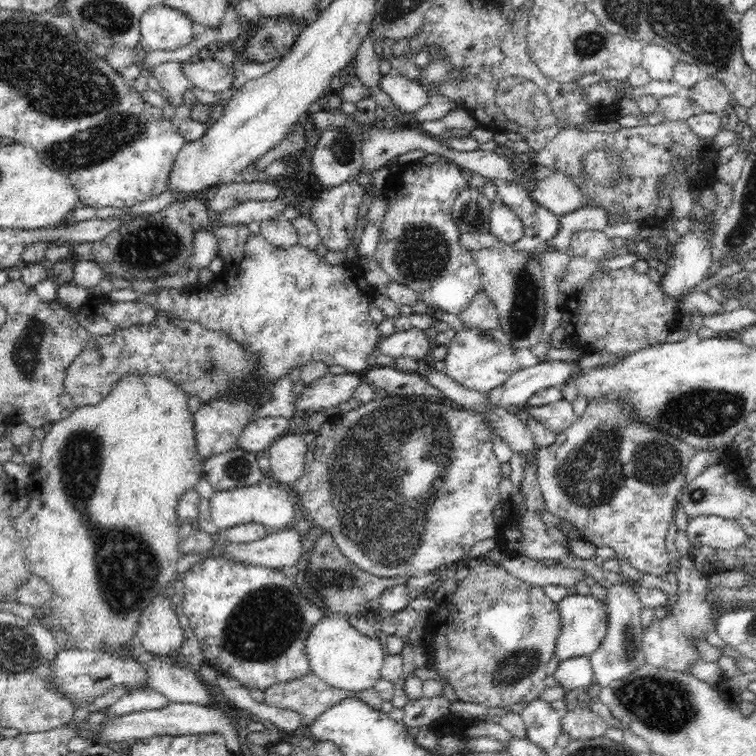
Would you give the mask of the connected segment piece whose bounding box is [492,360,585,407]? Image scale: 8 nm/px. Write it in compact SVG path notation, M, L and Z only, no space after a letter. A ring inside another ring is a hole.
M550 360L548 362L541 362L536 366L530 368L524 368L524 370L514 371L513 375L506 380L502 386L494 388L492 392L492 400L494 404L499 406L516 405L522 406L527 401L536 395L536 392L541 392L542 389L550 387L562 388L563 384L578 371L585 371L579 369L578 361L566 362Z

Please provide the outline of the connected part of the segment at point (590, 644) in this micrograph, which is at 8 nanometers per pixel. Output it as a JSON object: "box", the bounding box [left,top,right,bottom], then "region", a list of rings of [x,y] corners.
{"box":[556,595,608,661],"region":[[[591,595],[566,596],[560,600],[558,611],[560,611],[560,636],[556,644],[556,658],[564,661],[571,657],[586,656],[590,657],[602,644],[602,640],[608,634],[608,609],[606,602],[595,600]]]}

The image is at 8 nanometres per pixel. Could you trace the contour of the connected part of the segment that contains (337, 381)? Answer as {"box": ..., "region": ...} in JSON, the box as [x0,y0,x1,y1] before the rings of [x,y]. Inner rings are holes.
{"box":[295,371,362,413],"region":[[[327,371],[324,376],[306,385],[299,399],[295,398],[295,410],[317,413],[348,402],[362,380],[362,375],[357,373],[336,375]]]}

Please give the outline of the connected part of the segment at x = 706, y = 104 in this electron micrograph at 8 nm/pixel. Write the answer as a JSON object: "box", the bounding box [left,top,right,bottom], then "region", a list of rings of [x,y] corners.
{"box":[688,76,733,115],"region":[[[710,76],[691,87],[688,98],[701,113],[719,115],[733,104],[731,92],[726,85]]]}

